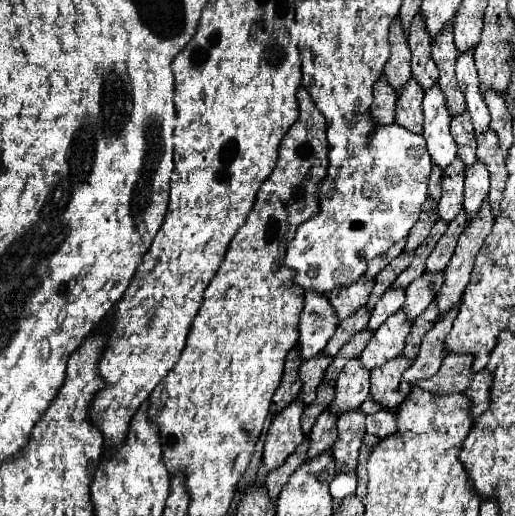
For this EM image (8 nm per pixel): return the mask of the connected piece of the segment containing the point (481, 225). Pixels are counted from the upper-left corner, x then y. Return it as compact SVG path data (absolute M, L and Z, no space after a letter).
M486 199L482 203L482 207L478 209L476 217L466 225L466 229L458 237L456 251L446 267L446 281L444 281L444 287L438 295L440 315L448 313L454 307L454 303L460 301L464 287L470 281L470 273L472 273L476 255L478 255L480 247L484 245L486 235L492 229L492 221L494 221L492 207L490 207L490 201Z

